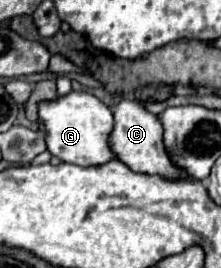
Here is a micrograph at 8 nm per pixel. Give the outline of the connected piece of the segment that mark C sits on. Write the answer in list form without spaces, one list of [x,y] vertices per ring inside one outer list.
[[[132,98],[118,100],[110,110],[114,114],[114,128],[110,132],[110,150],[120,162],[124,162],[130,170],[142,174],[158,174],[162,178],[184,176],[184,172],[178,166],[174,166],[172,160],[166,156],[162,144],[162,124],[158,116],[150,114],[142,102]]]

